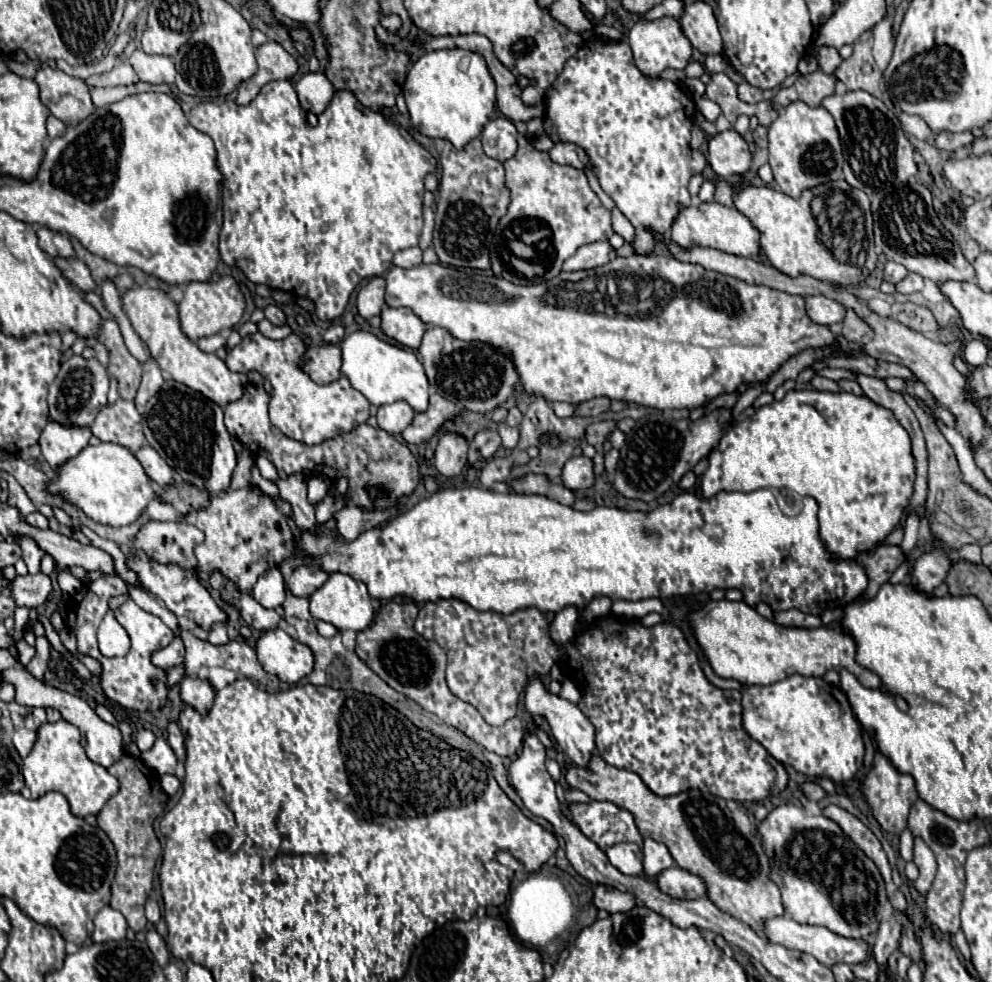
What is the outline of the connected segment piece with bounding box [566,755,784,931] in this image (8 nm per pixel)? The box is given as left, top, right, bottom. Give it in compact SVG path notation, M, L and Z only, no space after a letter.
M598 755L590 761L590 769L576 765L568 767L566 781L570 787L590 795L590 799L612 801L614 805L628 809L644 837L662 841L678 867L700 875L706 881L708 899L714 901L714 905L744 921L754 931L762 931L766 919L784 915L780 889L770 879L770 859L762 847L756 817L750 811L742 813L740 803L724 801L702 791L658 797L636 773L612 767Z

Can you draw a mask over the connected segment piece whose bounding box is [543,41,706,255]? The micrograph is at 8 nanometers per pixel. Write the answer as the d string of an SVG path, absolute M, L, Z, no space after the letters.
M586 43L570 61L566 61L560 77L546 91L546 114L543 119L546 133L554 143L568 141L588 153L602 189L610 193L616 206L634 225L636 237L632 245L640 255L651 252L657 244L641 242L644 228L649 228L650 234L670 231L678 209L690 205L690 195L686 189L690 177L694 173L702 173L706 165L704 153L690 147L694 111L694 101L682 93L678 83L664 79L646 81L646 77L638 73L634 59L630 57L630 47L626 43Z

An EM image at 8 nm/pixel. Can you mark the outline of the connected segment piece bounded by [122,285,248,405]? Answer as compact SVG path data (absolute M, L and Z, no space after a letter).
M134 285L122 295L122 309L128 315L134 331L148 345L154 361L174 381L184 383L194 391L200 391L204 397L218 405L226 405L242 397L242 389L246 387L248 377L244 373L232 373L222 359L210 353L202 353L196 343L182 333L178 321L178 305L164 291Z

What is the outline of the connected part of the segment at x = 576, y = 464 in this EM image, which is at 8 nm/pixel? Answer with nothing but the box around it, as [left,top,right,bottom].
[562,457,594,493]

